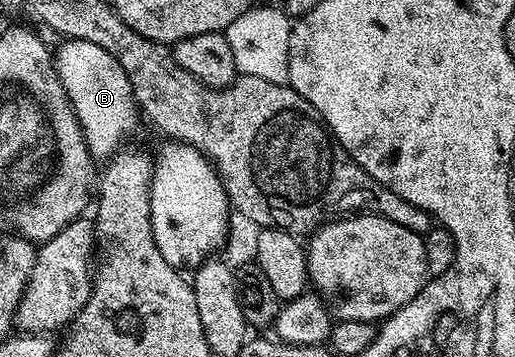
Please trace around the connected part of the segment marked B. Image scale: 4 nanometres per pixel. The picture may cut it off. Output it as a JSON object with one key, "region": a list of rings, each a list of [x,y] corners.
{"region":[[[63,39],[58,51],[54,52],[55,72],[59,74],[59,80],[63,83],[65,93],[77,113],[79,123],[83,126],[83,135],[87,139],[87,147],[92,156],[110,157],[120,150],[121,144],[135,131],[135,126],[141,120],[141,112],[136,104],[135,96],[131,94],[129,77],[125,77],[125,69],[121,69],[119,62],[101,45],[93,45],[93,41],[81,41],[80,39]]]}

